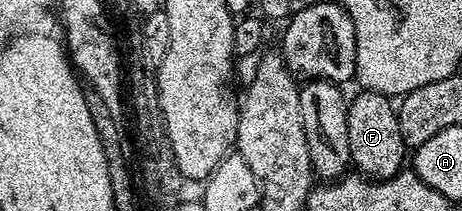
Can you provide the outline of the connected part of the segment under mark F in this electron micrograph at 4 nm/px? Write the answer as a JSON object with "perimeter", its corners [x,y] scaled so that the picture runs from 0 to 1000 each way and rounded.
{"perimeter":[[[775,431],[768,460],[755,464],[749,540],[753,545],[753,716],[758,720],[758,777],[781,834],[812,858],[838,858],[872,815],[883,763],[883,692],[874,678],[874,640],[866,640],[866,583],[855,483],[827,441],[797,441]]]}

